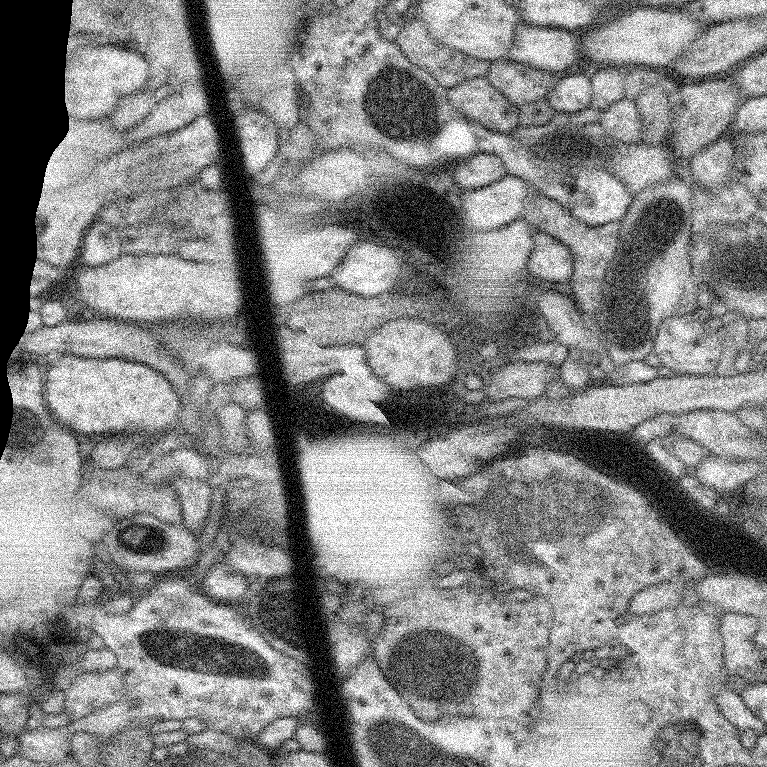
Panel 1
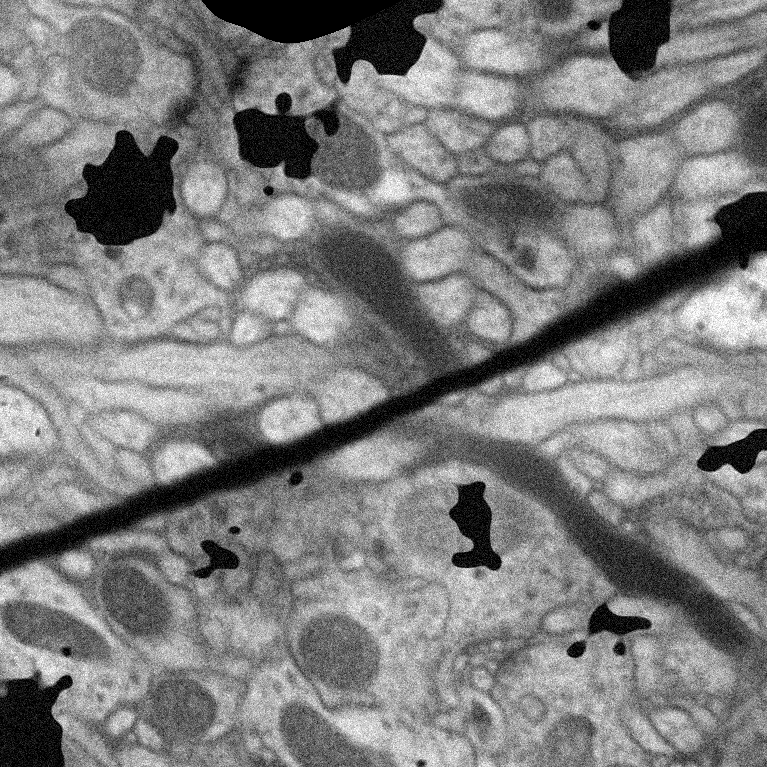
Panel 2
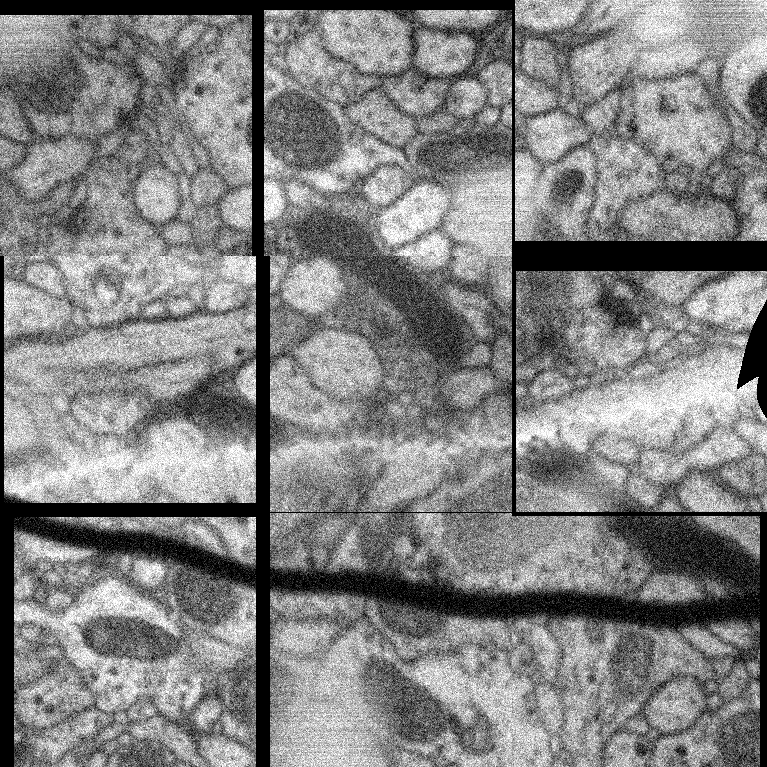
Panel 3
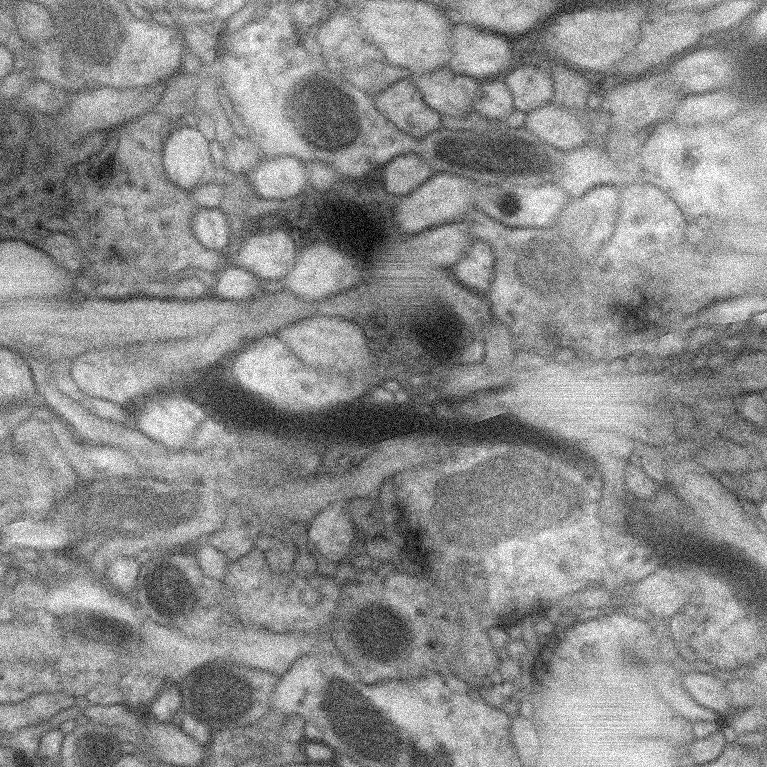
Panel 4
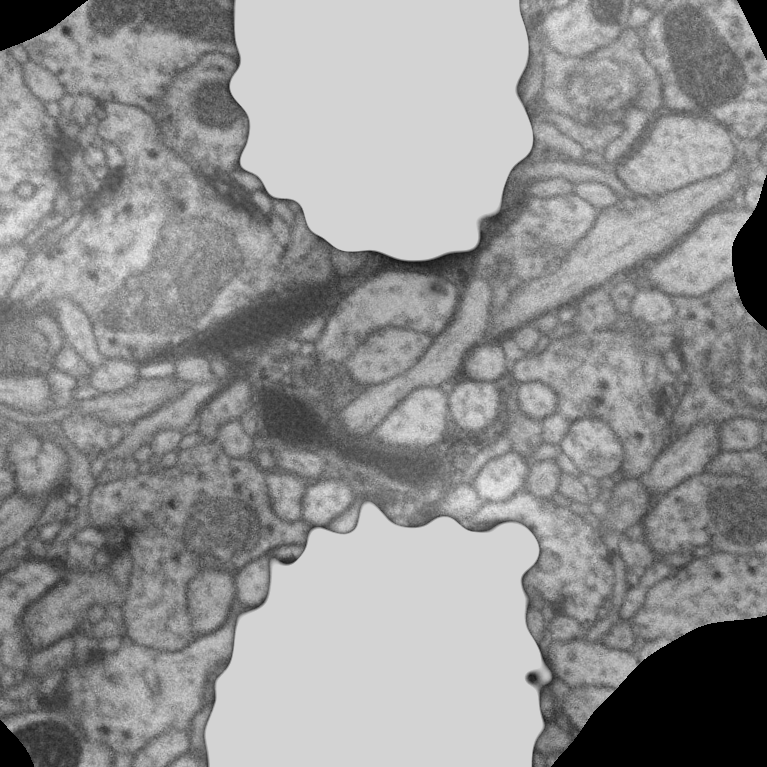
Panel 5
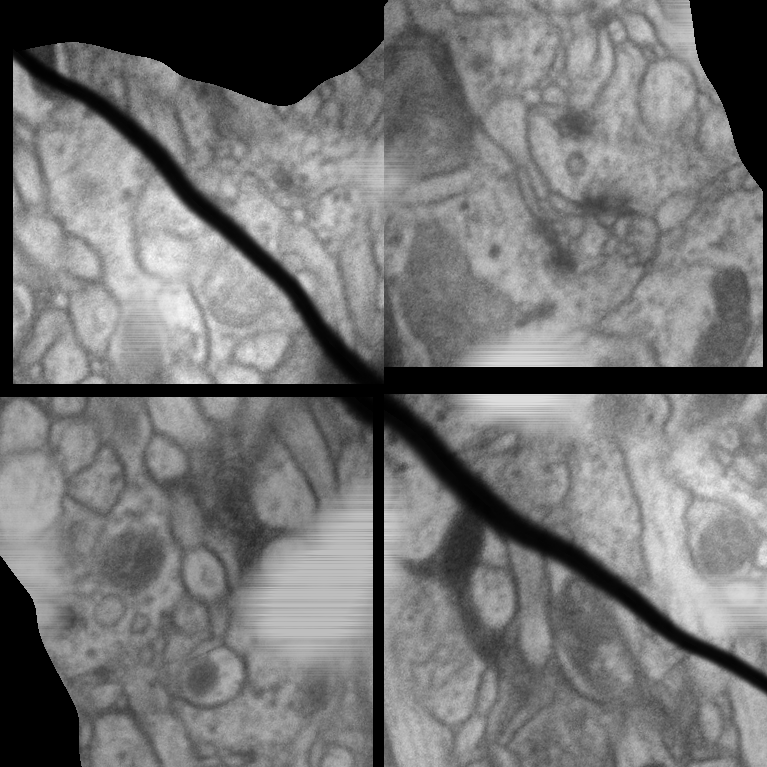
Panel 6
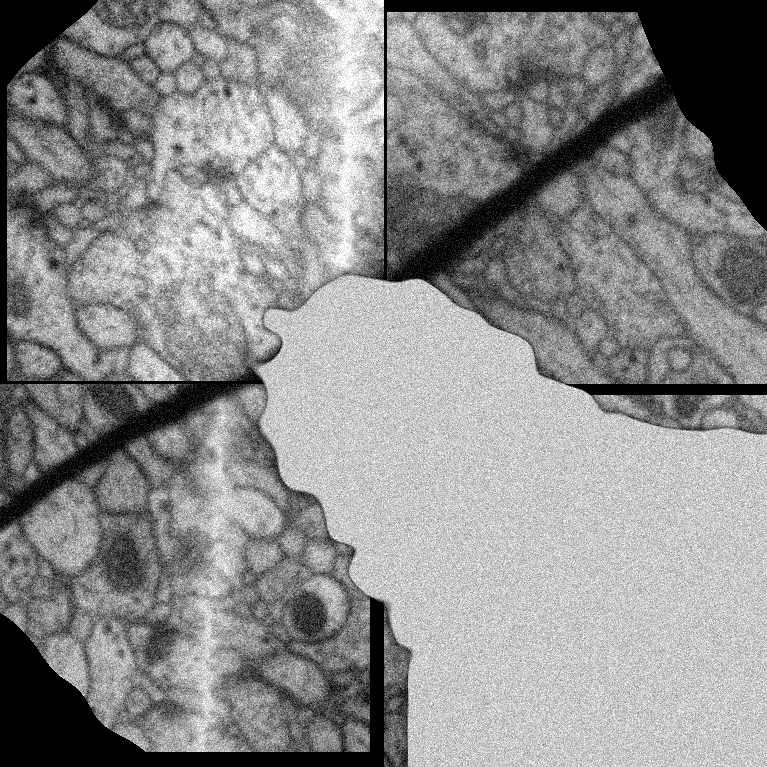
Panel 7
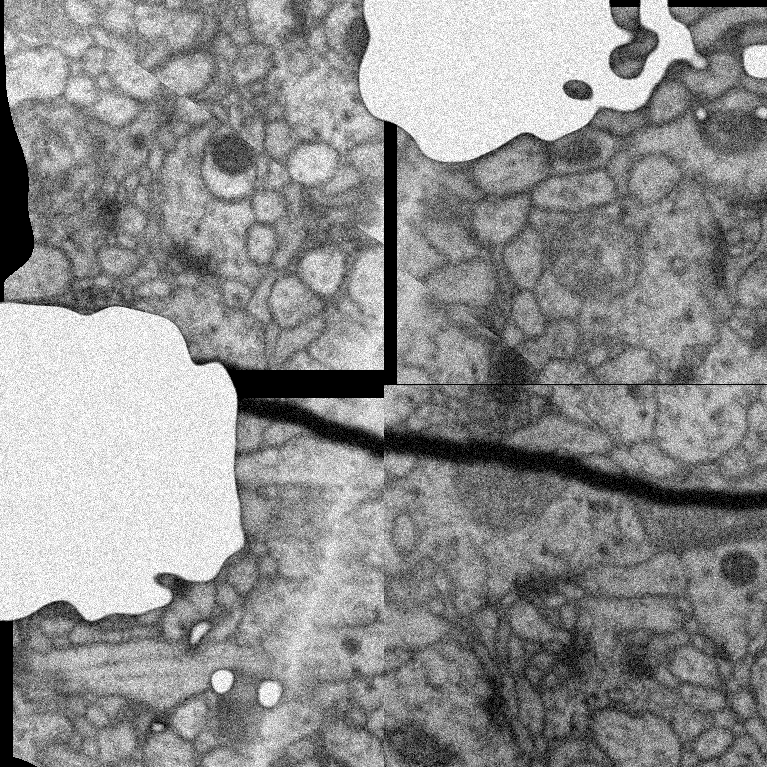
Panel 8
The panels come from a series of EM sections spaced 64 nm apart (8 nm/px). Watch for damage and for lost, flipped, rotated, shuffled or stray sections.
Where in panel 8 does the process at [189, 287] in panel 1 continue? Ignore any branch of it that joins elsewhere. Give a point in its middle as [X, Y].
[24, 273]

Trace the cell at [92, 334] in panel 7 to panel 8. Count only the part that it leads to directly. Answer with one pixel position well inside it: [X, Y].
[654, 177]

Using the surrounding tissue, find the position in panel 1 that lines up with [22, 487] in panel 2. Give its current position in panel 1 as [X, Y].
[136, 456]

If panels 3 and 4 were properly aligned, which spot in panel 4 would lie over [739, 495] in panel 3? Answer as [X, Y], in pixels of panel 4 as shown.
[737, 501]

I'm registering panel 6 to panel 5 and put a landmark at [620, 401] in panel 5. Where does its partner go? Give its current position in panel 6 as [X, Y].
[251, 715]

